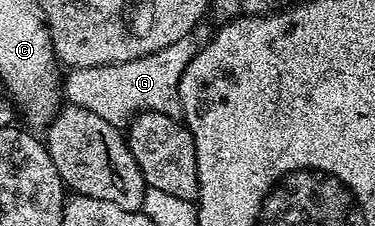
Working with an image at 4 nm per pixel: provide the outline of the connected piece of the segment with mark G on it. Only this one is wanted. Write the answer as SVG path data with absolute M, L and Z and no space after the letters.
M190 37L179 39L165 50L153 51L125 63L70 69L63 80L64 97L68 103L81 106L118 128L142 111L168 113L170 107L178 103L180 76L197 51L192 42Z

